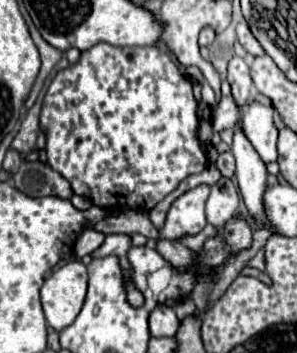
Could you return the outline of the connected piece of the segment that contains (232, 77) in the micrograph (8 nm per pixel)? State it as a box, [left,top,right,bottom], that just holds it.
[228,57,252,107]

